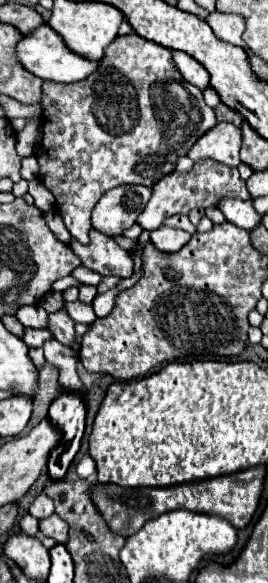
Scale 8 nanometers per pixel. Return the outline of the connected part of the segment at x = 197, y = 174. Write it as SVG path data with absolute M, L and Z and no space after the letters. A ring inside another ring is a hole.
M212 158L200 160L192 166L190 172L172 172L168 174L164 180L156 182L152 186L152 198L148 202L148 206L144 208L144 214L140 214L138 224L144 230L156 230L162 226L162 222L172 216L172 214L188 214L194 208L210 208L210 206L218 206L220 198L244 198L250 200L250 192L246 188L246 182L240 178L238 168L232 166L224 166L220 162L212 162Z

